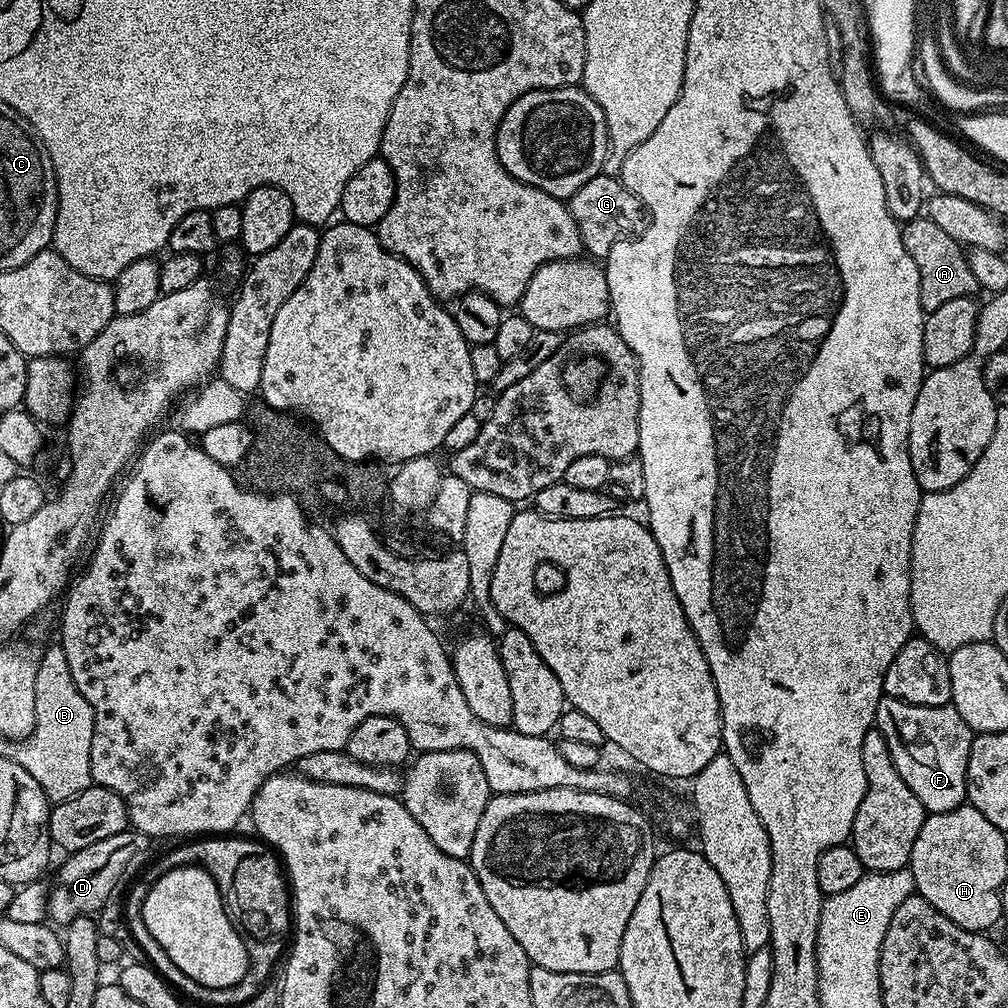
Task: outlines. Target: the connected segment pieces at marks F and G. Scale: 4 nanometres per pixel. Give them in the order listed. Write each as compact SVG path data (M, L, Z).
M881 696L876 707L875 727L890 746L890 758L902 774L902 782L914 790L925 813L961 807L968 795L968 759L974 735L962 714L949 705L914 706L892 696Z
M601 174L590 178L586 186L582 186L571 196L567 206L574 222L578 222L578 234L584 243L583 251L592 258L608 257L618 241L635 237L646 224L644 205L635 194L626 190L624 183L615 176Z

